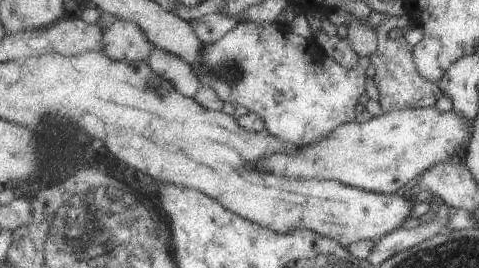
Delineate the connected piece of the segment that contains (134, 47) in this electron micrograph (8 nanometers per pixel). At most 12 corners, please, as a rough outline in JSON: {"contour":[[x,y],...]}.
{"contour":[[137,22],[103,30],[102,53],[127,63],[155,49]]}

